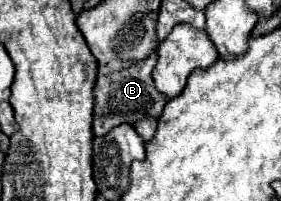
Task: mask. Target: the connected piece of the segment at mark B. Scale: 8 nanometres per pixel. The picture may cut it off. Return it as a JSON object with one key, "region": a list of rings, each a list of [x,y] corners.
{"region":[[[154,49],[146,59],[130,65],[128,69],[122,71],[114,71],[110,75],[100,75],[96,79],[96,87],[94,87],[94,135],[108,135],[114,127],[128,123],[128,125],[136,125],[138,119],[142,117],[160,117],[164,105],[168,103],[166,95],[162,95],[156,87],[154,87],[154,79],[152,79],[152,69],[156,65],[156,55],[158,51]]]}

